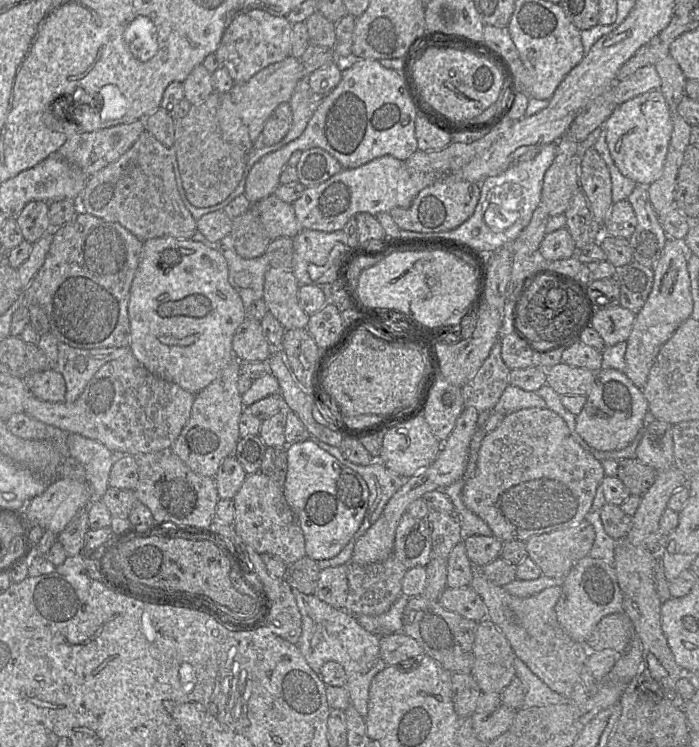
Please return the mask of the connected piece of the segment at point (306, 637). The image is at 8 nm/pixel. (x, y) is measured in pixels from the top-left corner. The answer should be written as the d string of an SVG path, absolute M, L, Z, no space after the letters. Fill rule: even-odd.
M294 591L301 614L302 633L297 645L310 668L320 674L324 663L335 661L346 673L345 688L350 695L351 705L363 717L368 711L369 688L374 676L387 665L380 654L380 636L363 629L354 615L336 609L321 601L315 595Z

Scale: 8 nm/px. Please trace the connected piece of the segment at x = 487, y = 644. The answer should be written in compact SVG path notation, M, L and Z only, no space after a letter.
M490 619L477 623L470 674L482 693L501 693L516 677L516 656L506 637Z

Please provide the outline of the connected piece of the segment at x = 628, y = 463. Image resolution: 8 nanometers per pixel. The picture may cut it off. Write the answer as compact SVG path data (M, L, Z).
M625 458L617 463L617 477L630 495L642 496L654 483L657 471L637 458Z

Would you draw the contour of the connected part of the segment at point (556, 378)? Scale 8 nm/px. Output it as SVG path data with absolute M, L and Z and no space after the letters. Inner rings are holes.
M559 363L547 370L547 385L559 396L585 396L594 382L594 373L588 369Z

